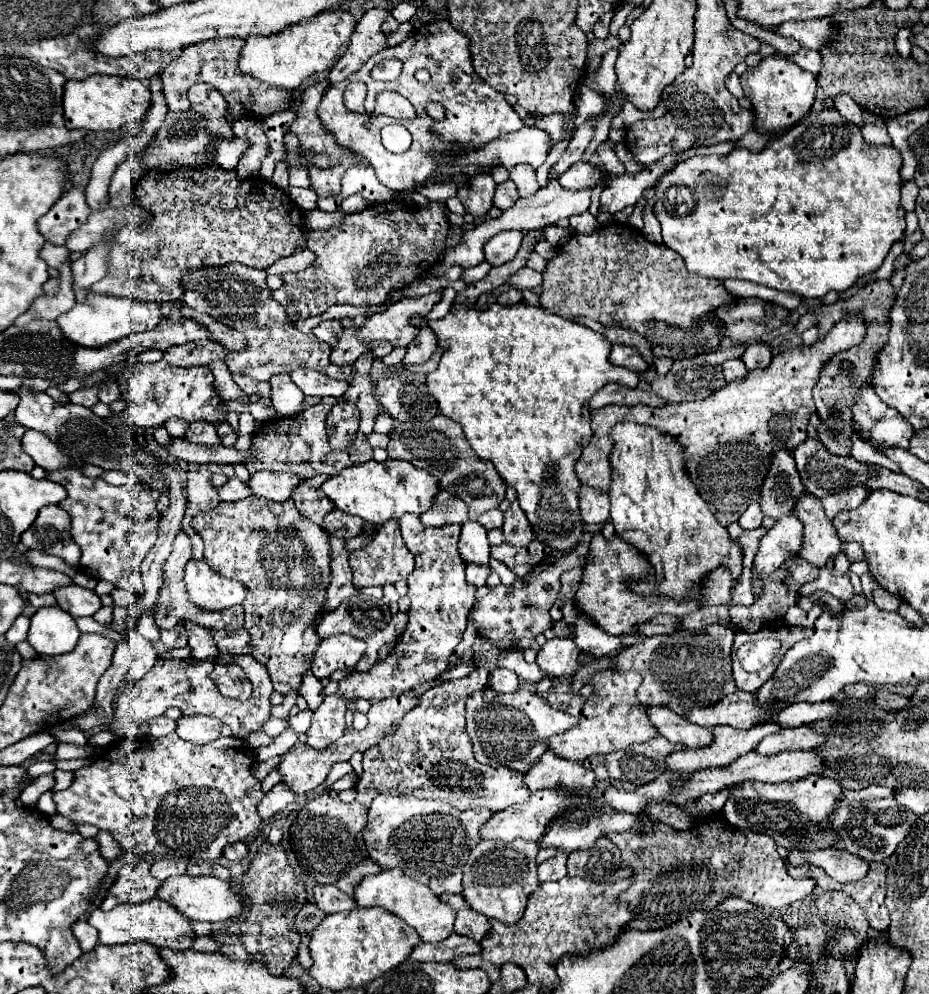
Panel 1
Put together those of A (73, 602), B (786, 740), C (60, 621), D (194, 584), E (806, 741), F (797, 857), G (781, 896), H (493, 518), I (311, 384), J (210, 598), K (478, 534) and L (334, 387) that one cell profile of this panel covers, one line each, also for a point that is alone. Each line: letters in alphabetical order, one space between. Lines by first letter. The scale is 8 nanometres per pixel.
A
B E
C
D J
F
G
H
I L
K

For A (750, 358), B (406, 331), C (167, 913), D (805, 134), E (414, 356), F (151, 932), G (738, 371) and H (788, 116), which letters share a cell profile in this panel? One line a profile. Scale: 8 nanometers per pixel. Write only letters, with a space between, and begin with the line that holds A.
A
B
C F
D
E
G
H

